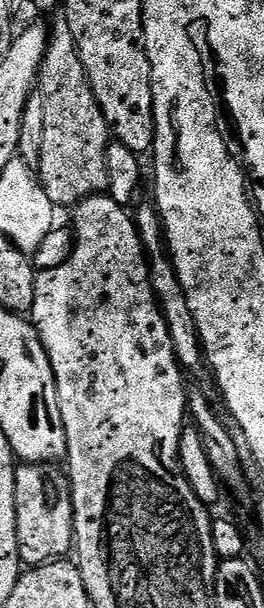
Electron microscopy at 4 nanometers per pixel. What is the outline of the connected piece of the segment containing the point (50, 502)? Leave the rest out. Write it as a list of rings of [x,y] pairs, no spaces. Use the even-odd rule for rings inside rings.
[[[23,462],[16,471],[16,531],[22,562],[27,568],[53,563],[71,554],[74,538],[74,488],[57,462]]]

